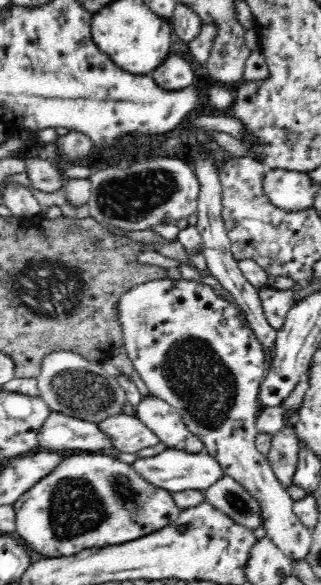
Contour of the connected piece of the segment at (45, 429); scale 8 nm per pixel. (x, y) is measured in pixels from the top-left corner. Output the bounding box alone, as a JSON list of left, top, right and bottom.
[37,411,112,453]

